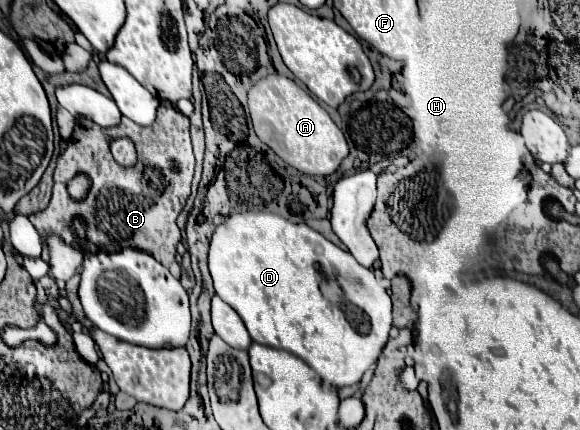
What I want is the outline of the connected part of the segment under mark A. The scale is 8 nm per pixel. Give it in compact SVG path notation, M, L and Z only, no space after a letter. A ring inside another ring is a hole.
M270 74L256 82L248 92L248 108L258 138L286 164L304 174L330 176L348 156L348 142L330 114L302 86L286 76Z

